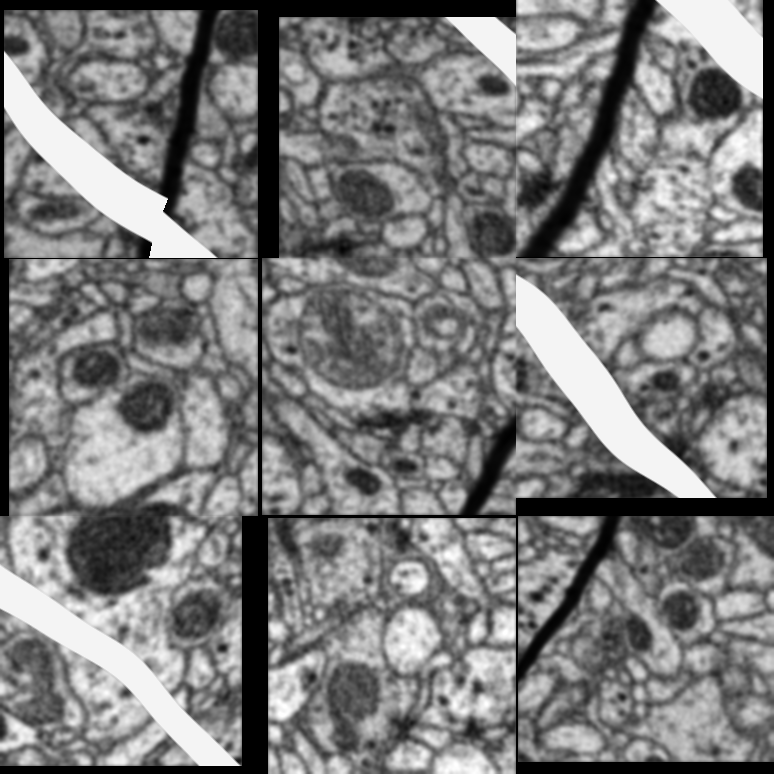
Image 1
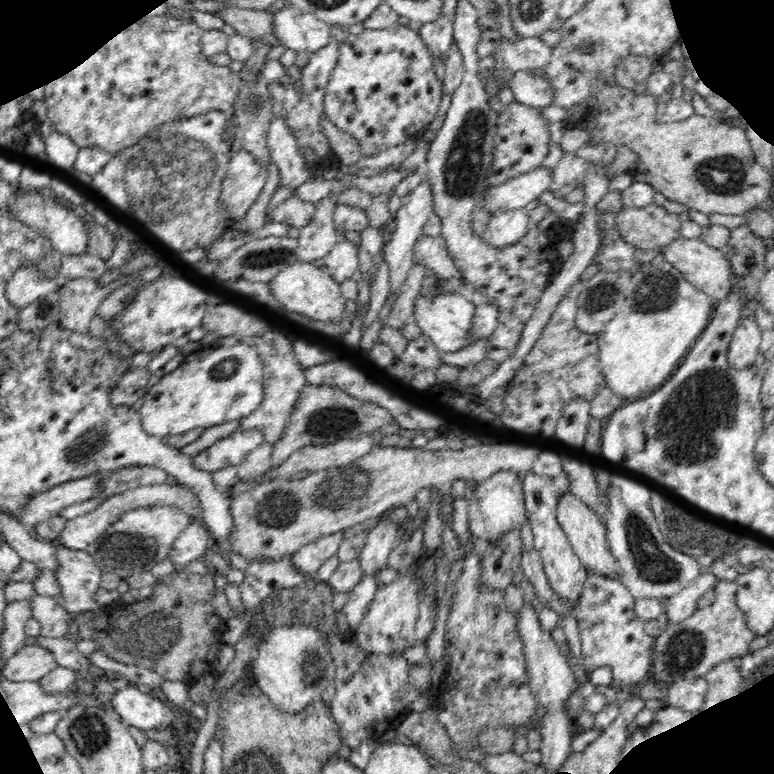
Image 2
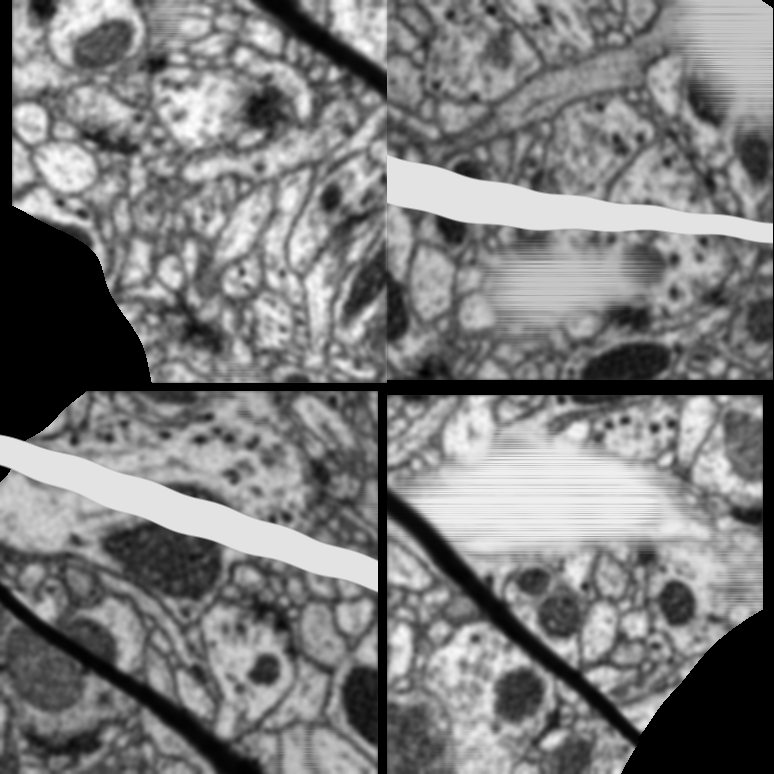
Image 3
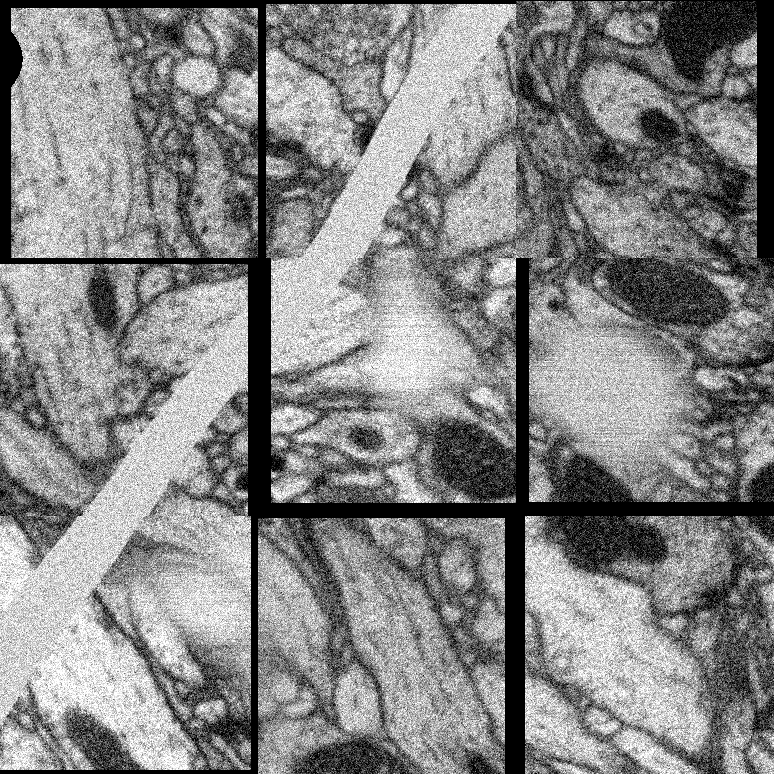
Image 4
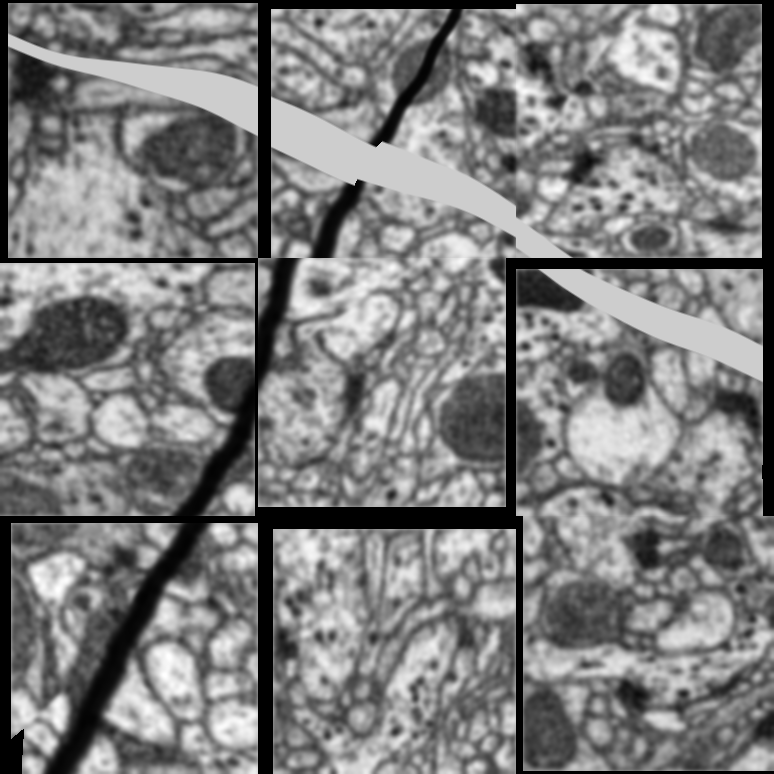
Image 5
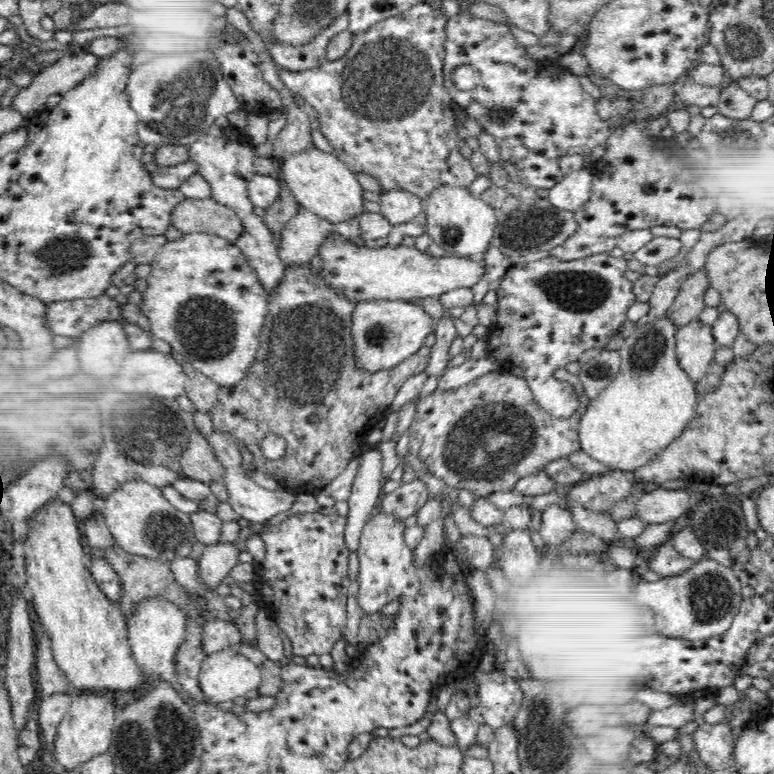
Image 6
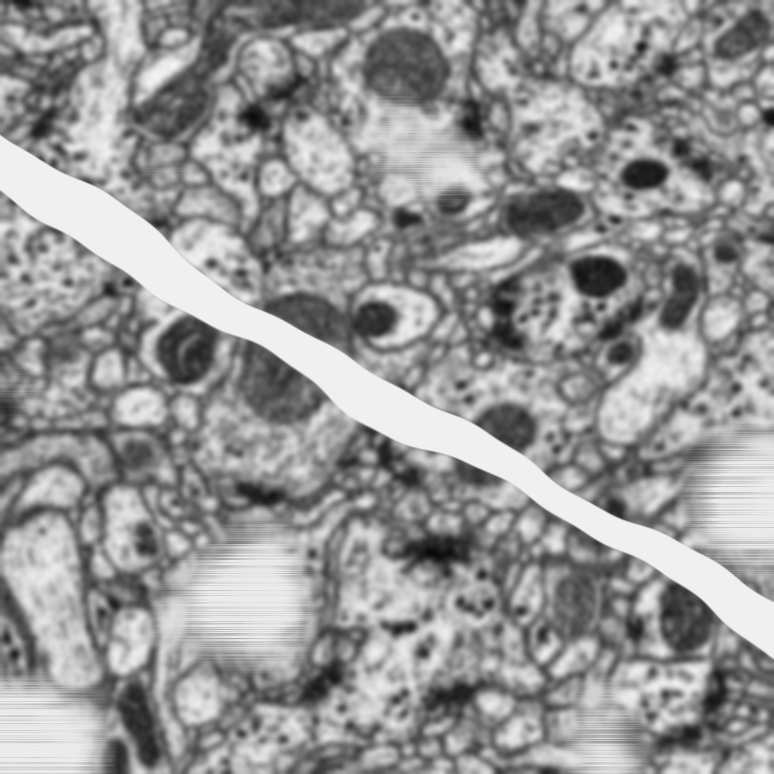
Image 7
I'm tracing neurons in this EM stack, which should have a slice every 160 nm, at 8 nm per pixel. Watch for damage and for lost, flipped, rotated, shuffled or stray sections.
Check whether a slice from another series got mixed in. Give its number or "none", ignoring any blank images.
4

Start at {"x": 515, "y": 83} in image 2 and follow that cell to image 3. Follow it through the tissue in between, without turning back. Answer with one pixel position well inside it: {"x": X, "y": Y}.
{"x": 698, "y": 418}

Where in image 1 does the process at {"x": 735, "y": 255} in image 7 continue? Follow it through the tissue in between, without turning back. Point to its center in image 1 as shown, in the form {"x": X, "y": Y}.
{"x": 170, "y": 337}

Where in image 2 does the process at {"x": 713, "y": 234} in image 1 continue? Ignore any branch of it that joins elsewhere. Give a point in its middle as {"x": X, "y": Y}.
{"x": 680, "y": 607}

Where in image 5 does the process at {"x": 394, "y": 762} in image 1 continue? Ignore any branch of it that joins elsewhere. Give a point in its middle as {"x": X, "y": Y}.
{"x": 172, "y": 670}

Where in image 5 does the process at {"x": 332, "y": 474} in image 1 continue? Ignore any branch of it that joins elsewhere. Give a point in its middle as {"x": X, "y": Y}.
{"x": 304, "y": 284}

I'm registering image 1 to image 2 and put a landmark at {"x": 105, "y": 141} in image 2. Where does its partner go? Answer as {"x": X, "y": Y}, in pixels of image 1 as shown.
{"x": 302, "y": 270}

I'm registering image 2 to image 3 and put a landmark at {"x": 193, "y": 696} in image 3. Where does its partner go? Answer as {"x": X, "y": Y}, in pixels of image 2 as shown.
{"x": 212, "y": 461}

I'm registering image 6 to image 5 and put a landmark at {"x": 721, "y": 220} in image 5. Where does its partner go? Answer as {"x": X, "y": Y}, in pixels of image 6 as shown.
{"x": 736, "y": 232}

